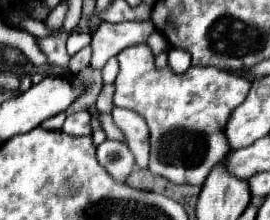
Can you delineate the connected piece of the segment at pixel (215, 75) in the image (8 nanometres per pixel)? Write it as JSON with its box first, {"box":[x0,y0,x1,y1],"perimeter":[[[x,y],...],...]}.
{"box":[114,44,250,184],"perimeter":[[[146,44],[128,46],[118,54],[120,72],[116,78],[114,106],[128,108],[146,118],[150,128],[150,172],[174,184],[204,184],[216,162],[226,158],[230,144],[226,124],[236,106],[250,92],[246,78],[220,68],[188,68],[184,74],[170,72],[169,66],[156,70],[154,56]]]}

